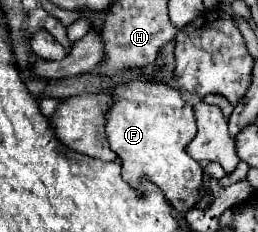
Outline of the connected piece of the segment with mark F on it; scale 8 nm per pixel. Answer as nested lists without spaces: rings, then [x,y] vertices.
[[[139,71],[133,73],[133,81],[129,85],[121,85],[113,91],[113,101],[115,103],[109,109],[109,119],[107,119],[107,139],[111,149],[121,159],[123,179],[129,181],[137,191],[141,191],[141,181],[145,179],[161,189],[169,205],[173,205],[179,215],[191,211],[201,201],[201,183],[203,183],[203,165],[185,153],[185,147],[195,137],[195,127],[197,127],[193,107],[187,101],[183,101],[179,89],[163,83],[147,81]]]

